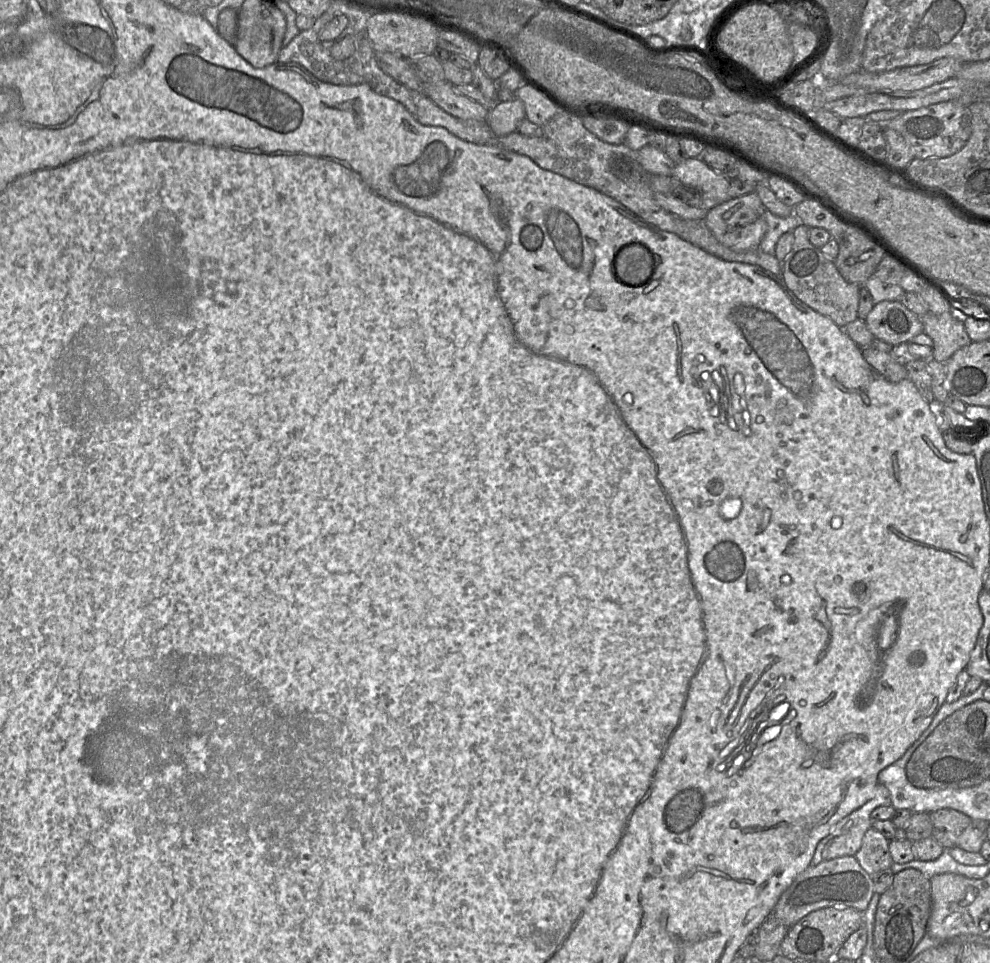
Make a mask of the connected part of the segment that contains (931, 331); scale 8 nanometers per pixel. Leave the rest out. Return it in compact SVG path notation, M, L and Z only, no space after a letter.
M953 311L942 315L931 312L921 317L923 332L933 340L932 357L945 363L957 350L969 345L972 340L966 332L960 315Z

